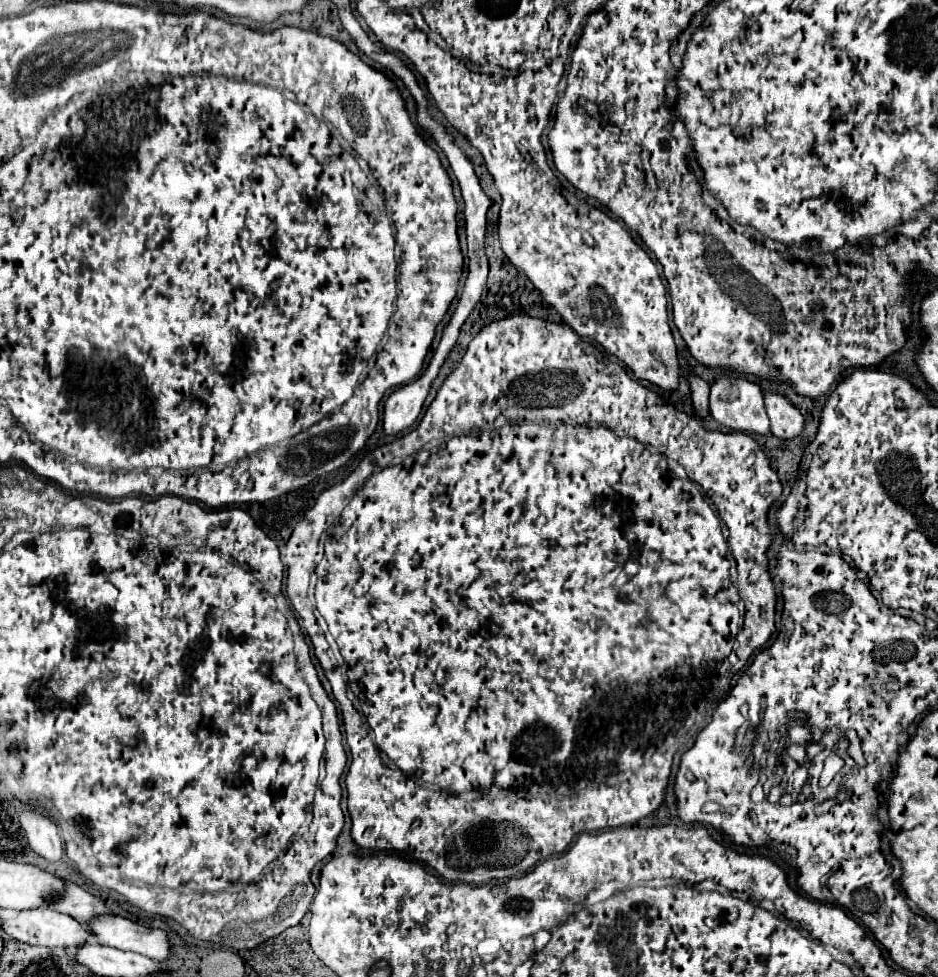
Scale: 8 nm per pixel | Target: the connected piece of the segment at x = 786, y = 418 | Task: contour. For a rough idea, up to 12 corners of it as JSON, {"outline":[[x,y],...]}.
{"outline":[[765,393],[771,433],[793,439],[805,419],[781,393]]}

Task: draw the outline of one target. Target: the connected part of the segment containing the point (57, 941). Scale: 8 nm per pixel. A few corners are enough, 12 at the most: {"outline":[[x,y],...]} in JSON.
{"outline":[[53,909],[19,911],[3,921],[17,941],[79,947],[91,931]]}

